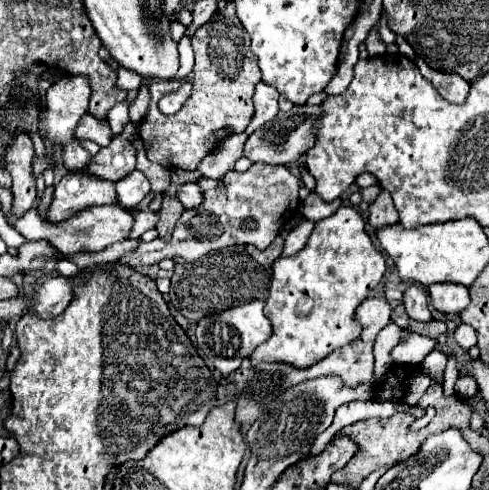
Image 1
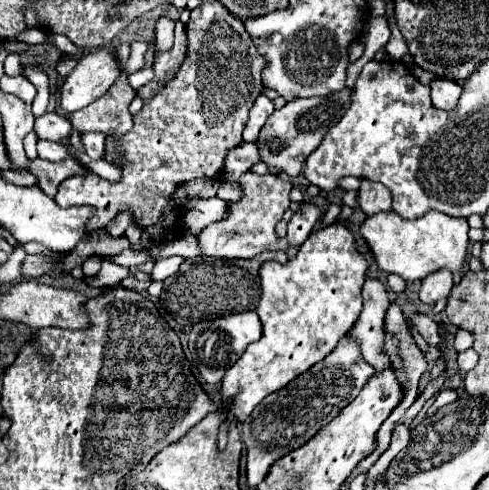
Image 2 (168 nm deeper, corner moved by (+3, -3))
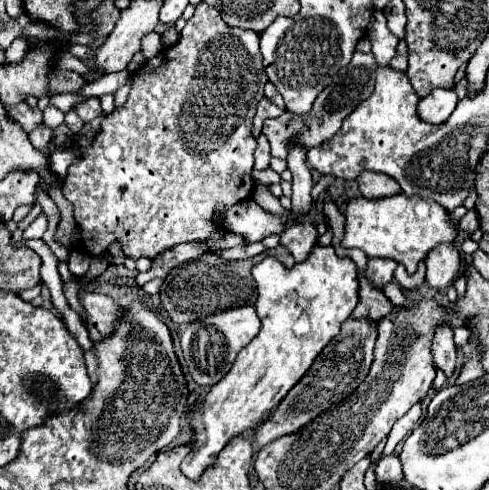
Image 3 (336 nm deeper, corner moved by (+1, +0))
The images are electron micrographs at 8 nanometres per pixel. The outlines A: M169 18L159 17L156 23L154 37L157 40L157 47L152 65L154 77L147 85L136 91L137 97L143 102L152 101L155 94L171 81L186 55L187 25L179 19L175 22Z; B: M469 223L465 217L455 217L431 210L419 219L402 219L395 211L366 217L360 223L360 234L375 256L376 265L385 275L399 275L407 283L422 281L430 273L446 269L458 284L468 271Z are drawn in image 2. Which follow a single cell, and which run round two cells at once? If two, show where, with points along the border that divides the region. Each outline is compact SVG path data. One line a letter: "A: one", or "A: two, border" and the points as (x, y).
A: two, border (176, 22), (173, 27), (171, 46), (166, 50), (156, 52)
B: one

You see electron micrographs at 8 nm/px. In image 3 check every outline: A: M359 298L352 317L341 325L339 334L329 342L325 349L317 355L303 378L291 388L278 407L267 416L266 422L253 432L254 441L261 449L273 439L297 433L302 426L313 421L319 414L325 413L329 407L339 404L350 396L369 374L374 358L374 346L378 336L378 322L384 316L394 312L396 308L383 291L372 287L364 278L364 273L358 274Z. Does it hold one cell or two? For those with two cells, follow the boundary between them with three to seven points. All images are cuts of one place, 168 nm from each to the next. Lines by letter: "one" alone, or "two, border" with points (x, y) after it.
A: two, border (351, 317), (368, 316), (377, 323)

